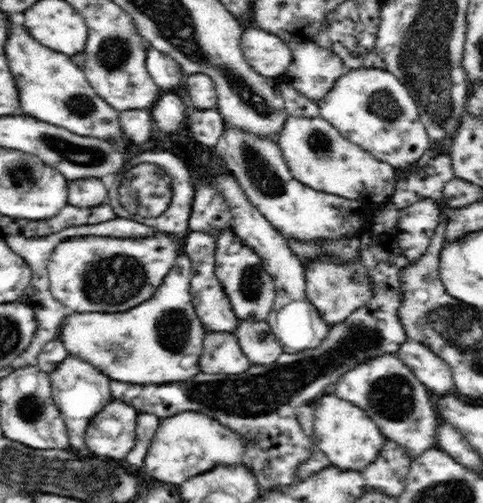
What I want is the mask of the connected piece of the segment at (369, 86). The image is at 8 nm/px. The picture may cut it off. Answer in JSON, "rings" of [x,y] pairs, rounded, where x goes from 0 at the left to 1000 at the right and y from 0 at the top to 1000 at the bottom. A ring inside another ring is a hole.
{"rings":[[[756,131],[718,141],[714,149],[706,149],[704,157],[698,157],[689,177],[663,197],[660,217],[660,229],[698,254],[706,268],[752,292],[778,316],[810,326],[818,336],[841,334],[867,322],[867,316],[880,308],[880,300],[888,296],[890,278],[874,249],[861,199],[847,187],[839,167],[830,165],[830,159],[807,141]]]}

